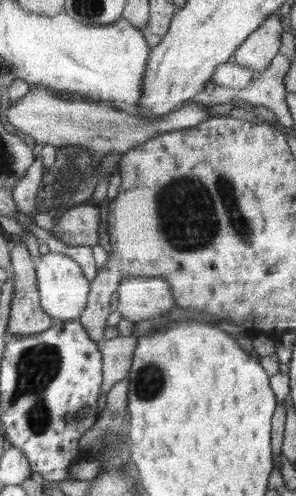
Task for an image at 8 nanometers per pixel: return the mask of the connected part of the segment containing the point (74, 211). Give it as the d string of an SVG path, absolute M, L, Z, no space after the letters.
M89 201L69 207L50 230L68 245L95 247L100 240L99 219L99 205Z

